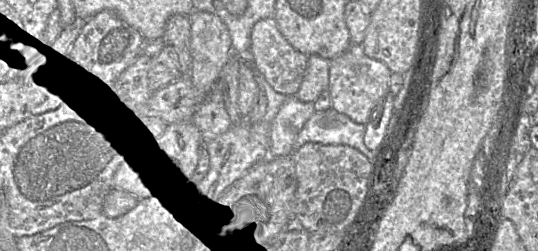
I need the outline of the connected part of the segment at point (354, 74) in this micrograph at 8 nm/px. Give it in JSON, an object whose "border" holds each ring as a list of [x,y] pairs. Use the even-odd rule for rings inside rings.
{"border":[[[351,44],[344,53],[329,60],[328,91],[332,108],[356,123],[366,125],[373,109],[390,92],[391,74],[383,62],[366,56],[360,44]]]}

